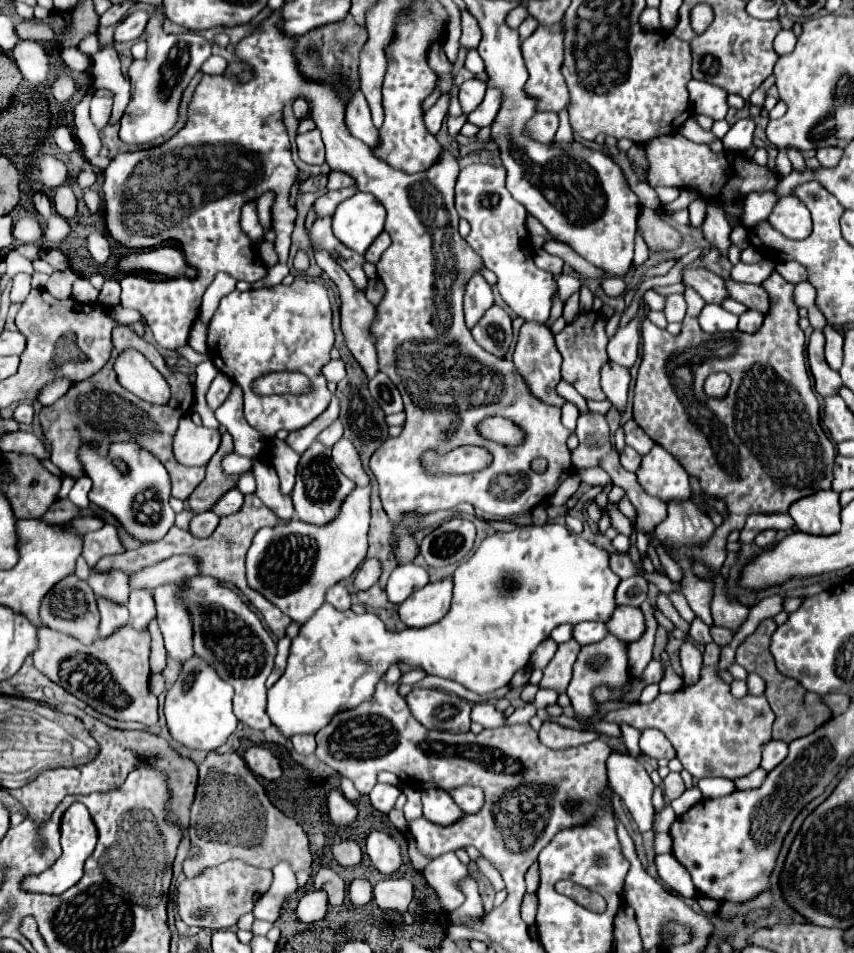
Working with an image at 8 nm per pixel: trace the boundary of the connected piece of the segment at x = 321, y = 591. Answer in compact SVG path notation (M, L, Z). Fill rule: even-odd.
M369 486L355 488L355 492L343 502L339 516L323 528L291 520L291 524L279 528L259 530L247 552L249 586L289 614L291 620L303 624L325 602L327 588L351 576L365 558L371 516L369 492Z

